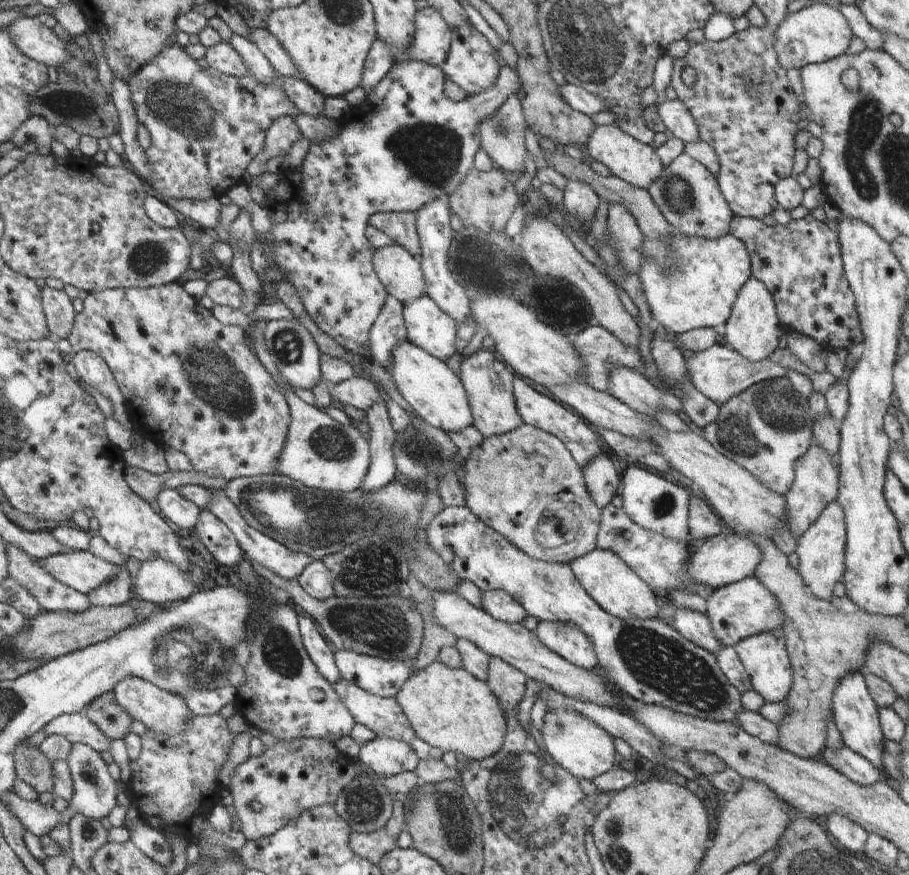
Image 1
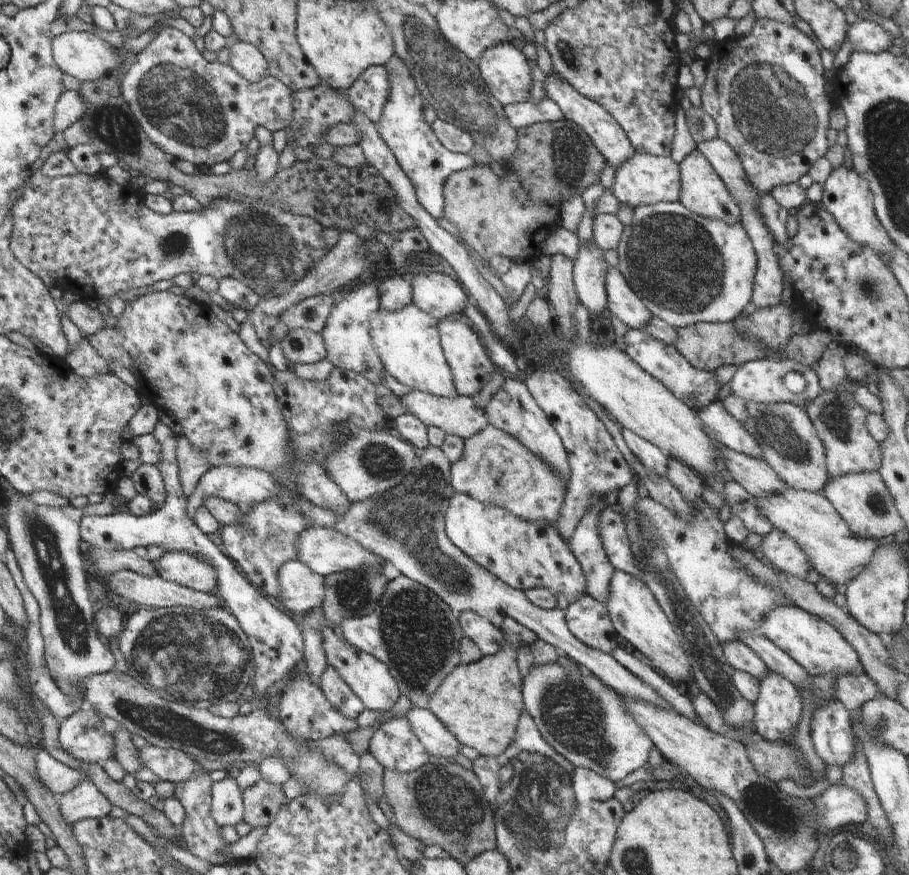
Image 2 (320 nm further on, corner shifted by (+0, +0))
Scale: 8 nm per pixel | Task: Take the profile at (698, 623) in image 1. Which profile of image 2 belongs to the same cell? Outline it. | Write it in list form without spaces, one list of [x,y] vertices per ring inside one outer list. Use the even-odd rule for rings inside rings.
[[[742,641],[729,642],[721,647],[728,664],[735,670],[754,675],[758,680],[763,679],[769,673],[769,668],[763,660]]]

